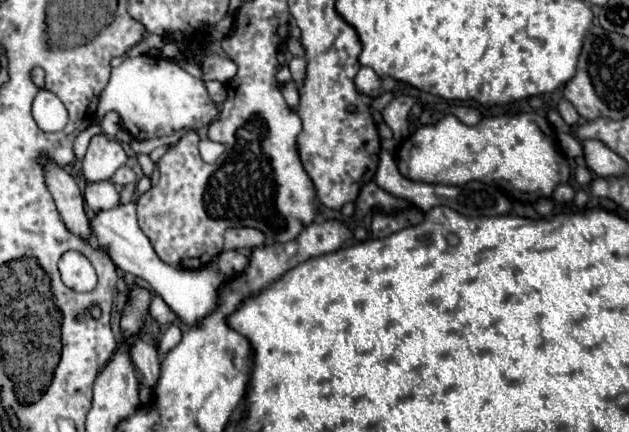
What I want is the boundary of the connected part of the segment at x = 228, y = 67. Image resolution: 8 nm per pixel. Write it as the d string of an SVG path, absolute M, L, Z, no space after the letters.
M209 52L205 56L201 68L203 68L203 74L207 80L219 80L223 84L237 74L237 66L229 58L223 58L223 56L213 54L213 52Z

